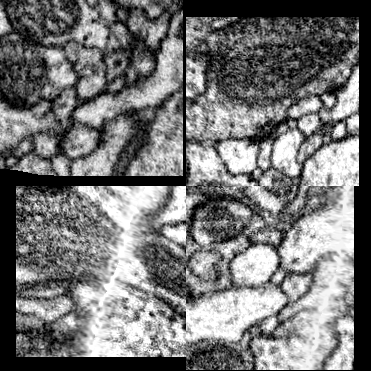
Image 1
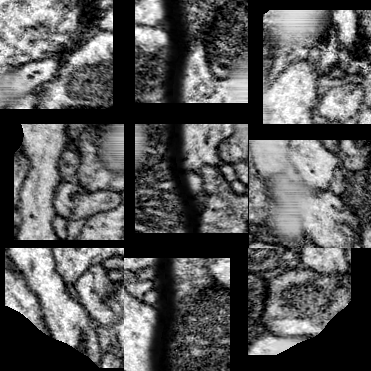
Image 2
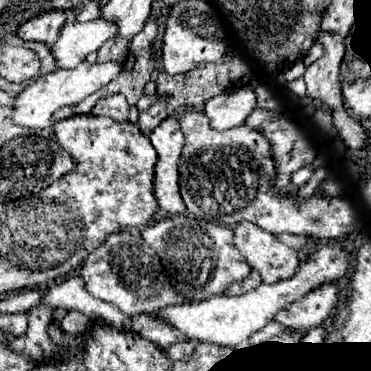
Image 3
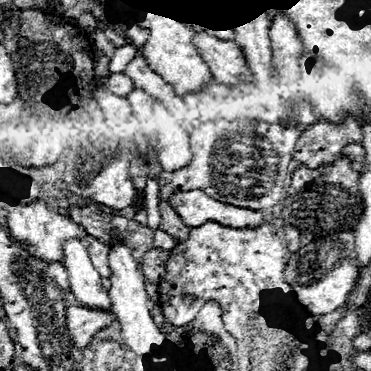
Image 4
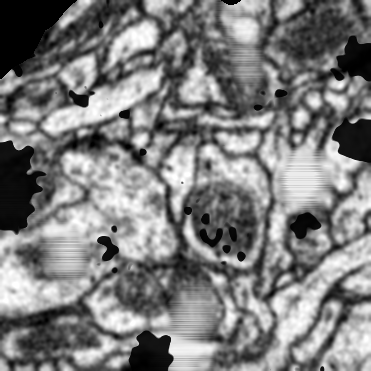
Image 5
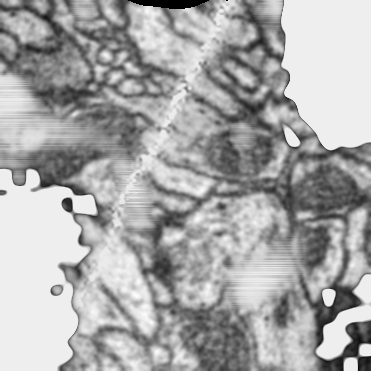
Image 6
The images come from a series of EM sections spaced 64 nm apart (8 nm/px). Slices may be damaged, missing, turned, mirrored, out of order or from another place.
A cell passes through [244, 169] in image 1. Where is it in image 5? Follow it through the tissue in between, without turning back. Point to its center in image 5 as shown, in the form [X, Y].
[237, 142]

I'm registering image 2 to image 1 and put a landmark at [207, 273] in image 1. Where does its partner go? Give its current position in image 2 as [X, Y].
[338, 99]

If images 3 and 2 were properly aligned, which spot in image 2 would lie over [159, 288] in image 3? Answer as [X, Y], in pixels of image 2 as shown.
[80, 90]

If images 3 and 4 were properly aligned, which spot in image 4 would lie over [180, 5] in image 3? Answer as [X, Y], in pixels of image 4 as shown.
[67, 188]

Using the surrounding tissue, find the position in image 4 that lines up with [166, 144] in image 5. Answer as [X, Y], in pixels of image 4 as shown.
[169, 216]

